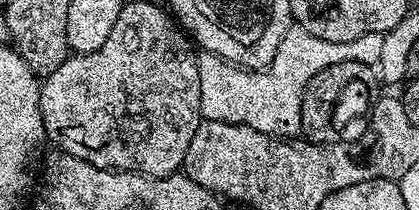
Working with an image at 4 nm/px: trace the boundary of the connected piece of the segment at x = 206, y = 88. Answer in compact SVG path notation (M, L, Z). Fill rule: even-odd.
M293 26L286 30L282 42L274 58L267 68L249 70L238 64L232 64L213 52L201 51L198 56L198 82L200 83L200 115L207 120L225 120L231 124L245 124L258 130L267 132L277 138L292 138L301 131L300 111L302 110L302 94L306 90L306 82L318 74L318 70L326 70L331 64L341 64L346 60L353 60L359 64L375 65L382 51L383 35L379 32L367 32L362 38L354 38L350 42L326 42L326 38L318 38L302 27Z

